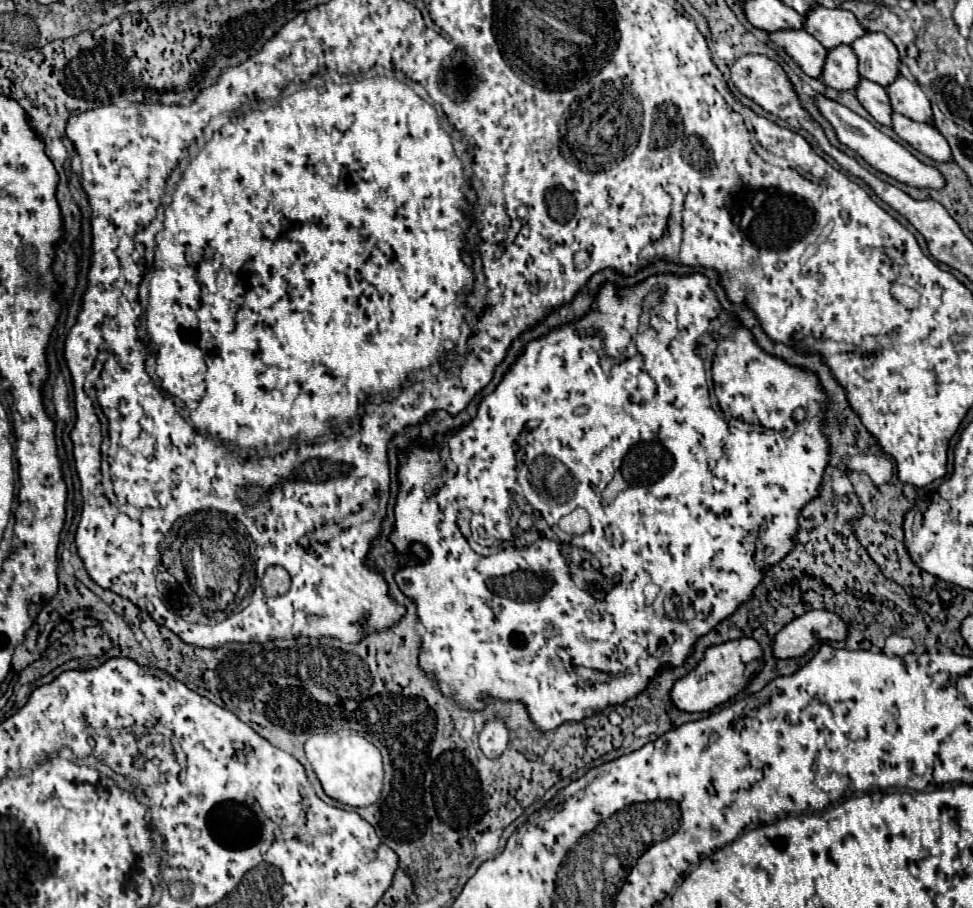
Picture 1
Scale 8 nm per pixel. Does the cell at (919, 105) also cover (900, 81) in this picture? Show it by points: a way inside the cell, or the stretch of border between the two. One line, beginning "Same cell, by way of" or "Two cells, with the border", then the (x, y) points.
Same cell, by way of (916, 105)

